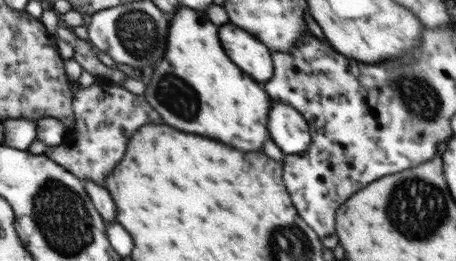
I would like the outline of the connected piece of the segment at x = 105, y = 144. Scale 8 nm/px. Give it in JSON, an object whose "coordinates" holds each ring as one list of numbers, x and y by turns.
{"coordinates":[[91,84,89,87,75,86,74,95,75,125,68,138,58,146,50,146,45,153,59,165,79,177,83,183,92,181,105,186,106,177,124,158,129,139,143,126,163,124,161,115,143,95,129,92,123,85]]}

